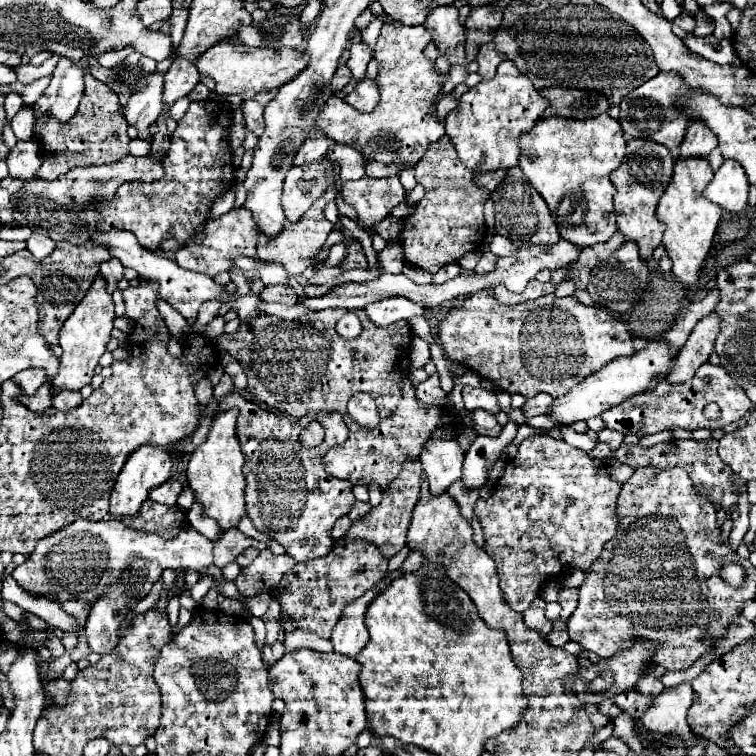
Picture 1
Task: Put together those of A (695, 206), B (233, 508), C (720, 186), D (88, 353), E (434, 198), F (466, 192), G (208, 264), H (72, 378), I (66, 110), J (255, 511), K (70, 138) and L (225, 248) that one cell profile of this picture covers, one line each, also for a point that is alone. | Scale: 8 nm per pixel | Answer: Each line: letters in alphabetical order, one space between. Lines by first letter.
A
B
C
D H
E F
G L
I
J
K

